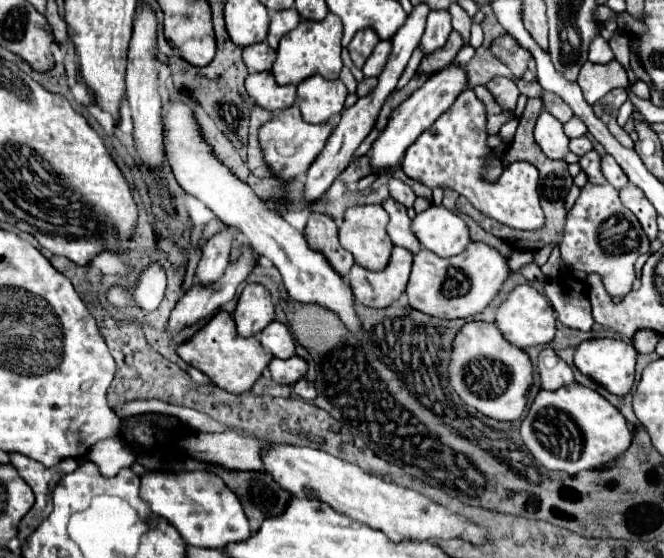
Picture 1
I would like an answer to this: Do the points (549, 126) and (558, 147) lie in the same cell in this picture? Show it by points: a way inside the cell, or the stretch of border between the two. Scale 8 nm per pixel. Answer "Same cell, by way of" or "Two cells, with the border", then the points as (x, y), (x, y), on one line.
Same cell, by way of (555, 137)

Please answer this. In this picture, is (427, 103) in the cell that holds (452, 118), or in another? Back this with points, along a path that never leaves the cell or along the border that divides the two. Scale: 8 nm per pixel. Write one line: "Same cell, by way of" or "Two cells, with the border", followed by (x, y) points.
Two cells, with the border (402, 162), (406, 150), (414, 144), (418, 136), (424, 130), (430, 128), (466, 89)

